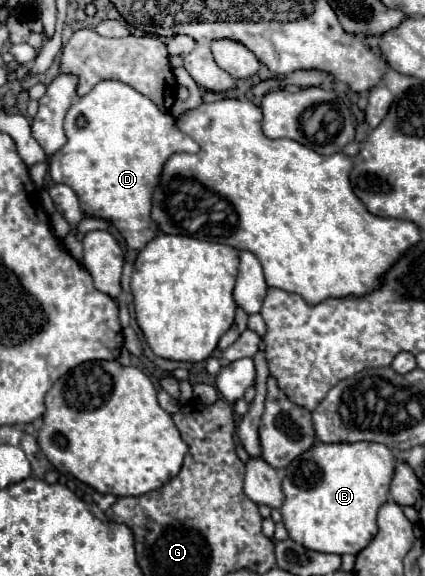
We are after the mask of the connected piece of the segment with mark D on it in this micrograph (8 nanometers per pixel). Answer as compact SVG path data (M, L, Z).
M102 81L88 95L74 101L66 113L64 131L68 143L48 159L50 177L54 183L64 183L74 189L84 215L110 221L122 233L126 245L140 251L158 231L158 225L150 219L150 199L166 159L174 153L198 153L198 143L176 127L176 119L170 113L160 111L156 103L120 81Z

